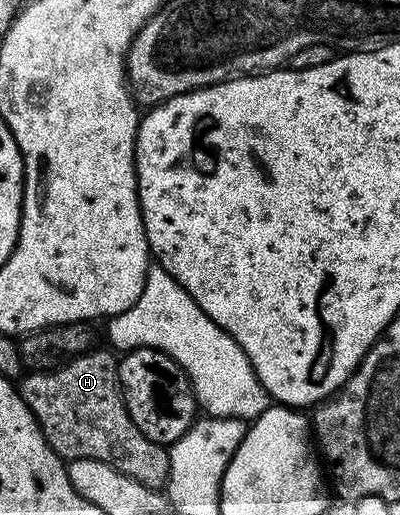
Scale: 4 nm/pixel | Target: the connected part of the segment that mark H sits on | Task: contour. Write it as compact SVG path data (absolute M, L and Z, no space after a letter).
M91 348L85 354L77 354L69 362L64 362L49 372L27 373L20 382L21 398L38 421L44 440L48 440L48 444L57 452L59 458L100 460L116 472L136 480L141 486L161 491L166 484L166 473L170 470L167 447L158 446L148 440L148 436L144 436L144 432L140 432L140 428L132 424L132 416L128 416L126 401L122 398L122 386L118 382L119 359L109 349L98 349Z

